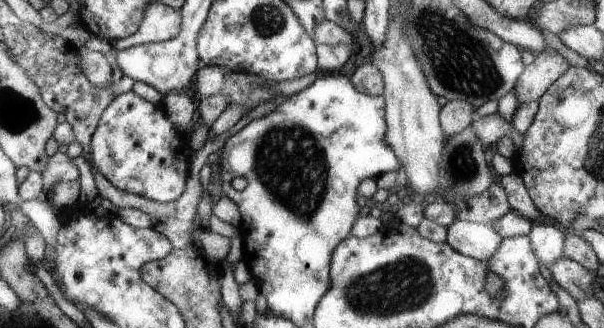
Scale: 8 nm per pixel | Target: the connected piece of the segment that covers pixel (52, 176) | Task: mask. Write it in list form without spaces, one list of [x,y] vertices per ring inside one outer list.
[[[56,152],[47,159],[47,167],[40,174],[43,177],[43,192],[40,197],[37,197],[40,201],[49,200],[46,195],[47,191],[53,189],[53,186],[59,181],[70,182],[80,179],[79,169],[73,163],[73,158],[61,152]]]

